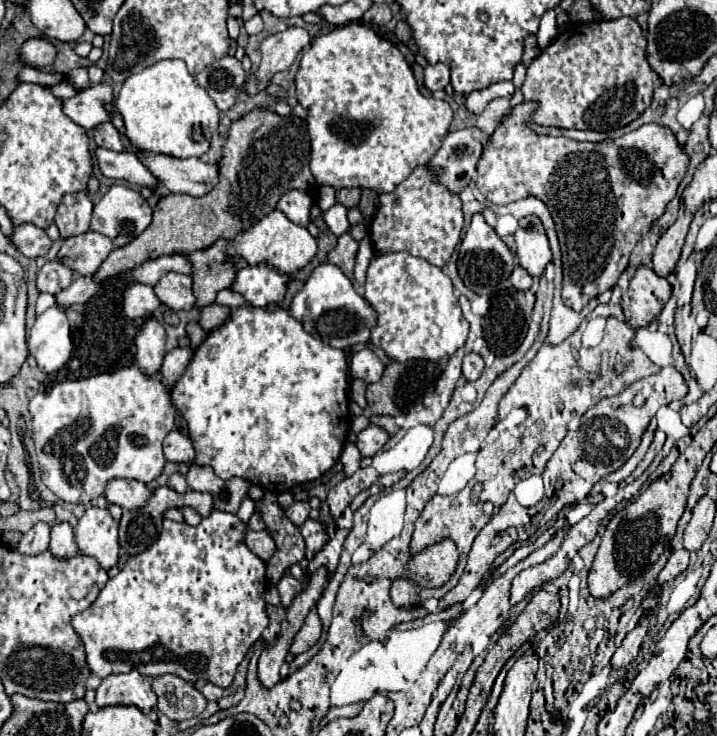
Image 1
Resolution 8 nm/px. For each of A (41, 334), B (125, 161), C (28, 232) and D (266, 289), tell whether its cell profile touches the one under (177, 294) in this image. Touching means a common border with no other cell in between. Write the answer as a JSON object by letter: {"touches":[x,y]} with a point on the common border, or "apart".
{"A":"apart","B":"apart","C":"apart","D":"apart"}

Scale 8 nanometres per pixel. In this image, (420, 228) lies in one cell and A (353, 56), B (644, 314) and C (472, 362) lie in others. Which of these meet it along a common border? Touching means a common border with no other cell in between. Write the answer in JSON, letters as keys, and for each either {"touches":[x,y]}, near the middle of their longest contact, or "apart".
{"A":{"touches":[403,180]},"B":"apart","C":"apart"}

